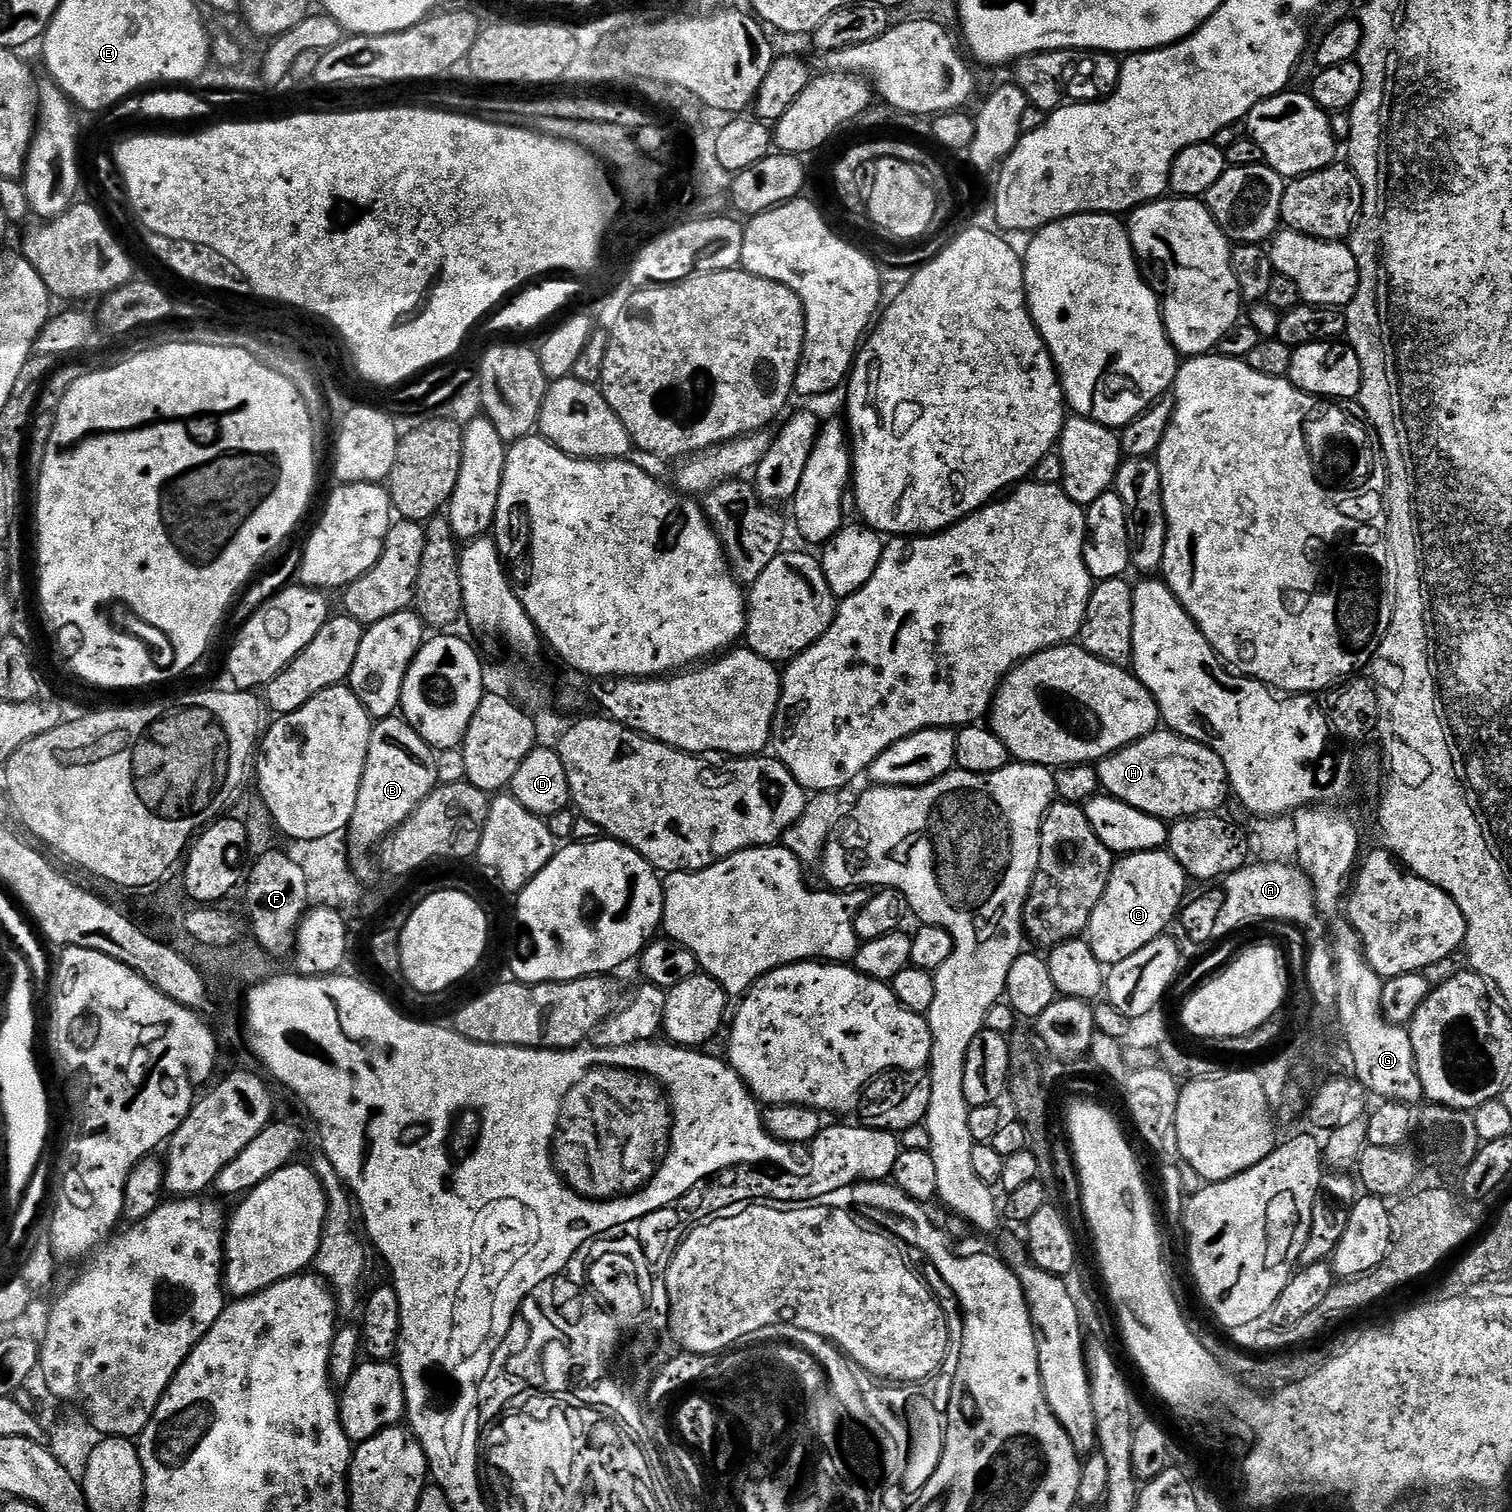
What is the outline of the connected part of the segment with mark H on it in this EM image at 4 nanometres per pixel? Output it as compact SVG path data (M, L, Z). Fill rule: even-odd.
M1171 730L1151 732L1110 754L1095 767L1100 787L1107 795L1165 822L1219 813L1220 807L1230 800L1230 785L1222 758L1208 745L1188 740Z

